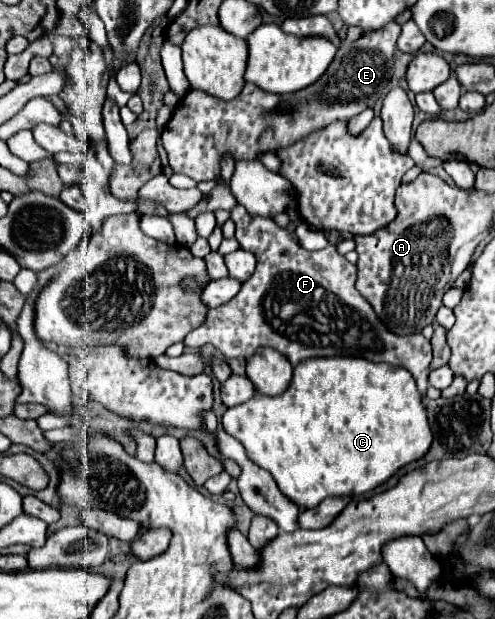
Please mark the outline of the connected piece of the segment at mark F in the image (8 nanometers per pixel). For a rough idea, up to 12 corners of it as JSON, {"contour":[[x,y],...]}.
{"contour":[[234,207],[256,255],[230,303],[186,335],[226,357],[280,351],[404,367],[424,395],[430,341],[390,335],[356,267]]}

